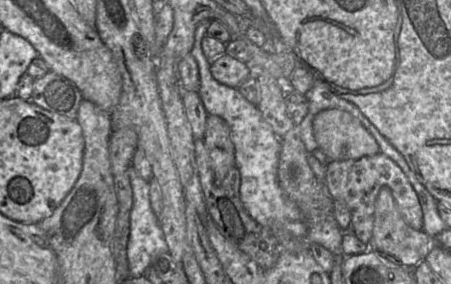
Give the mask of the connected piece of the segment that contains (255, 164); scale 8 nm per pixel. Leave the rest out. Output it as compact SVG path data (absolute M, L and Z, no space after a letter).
M205 19L197 25L190 54L198 65L200 78L198 93L206 112L208 115L222 118L230 127L235 149L235 166L241 177L240 200L249 216L268 230L304 238L308 231L308 222L301 209L285 195L277 179L281 139L263 119L257 106L247 101L237 88L219 83L210 72L211 61L205 57L201 45L210 22L210 19Z

